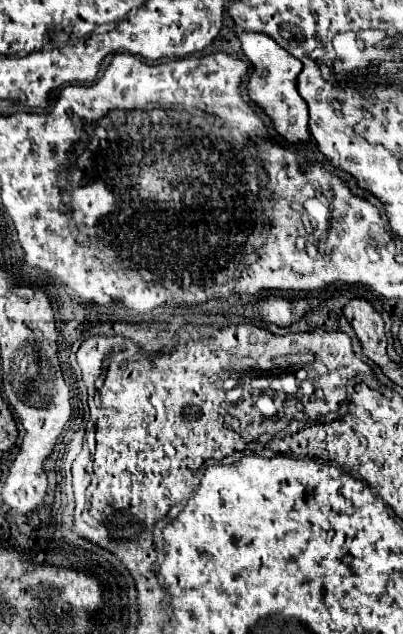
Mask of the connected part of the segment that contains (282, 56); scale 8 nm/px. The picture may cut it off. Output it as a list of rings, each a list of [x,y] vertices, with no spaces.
[[[241,32],[241,50],[251,62],[253,70],[247,80],[247,94],[249,100],[257,106],[263,108],[263,112],[271,118],[271,124],[275,132],[285,138],[289,144],[309,144],[311,134],[309,134],[309,112],[307,104],[297,92],[297,76],[303,68],[295,56],[287,54],[275,40],[271,40],[267,34],[257,34],[257,32]]]

